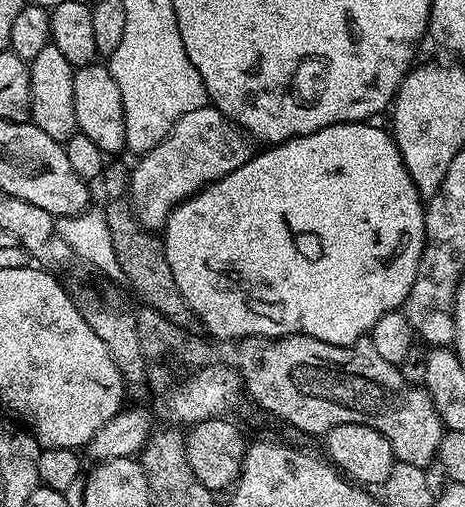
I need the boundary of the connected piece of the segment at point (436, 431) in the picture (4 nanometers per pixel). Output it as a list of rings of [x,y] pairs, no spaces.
[[[294,333],[291,337],[244,337],[237,348],[234,364],[245,393],[265,412],[280,417],[285,424],[303,433],[326,435],[338,425],[361,423],[381,431],[381,435],[389,439],[396,461],[427,467],[430,461],[436,460],[445,426],[431,405],[431,396],[418,384],[410,385],[403,378],[404,370],[400,366],[381,359],[370,339],[360,339],[352,345],[334,345],[316,337],[307,337],[304,333]]]

